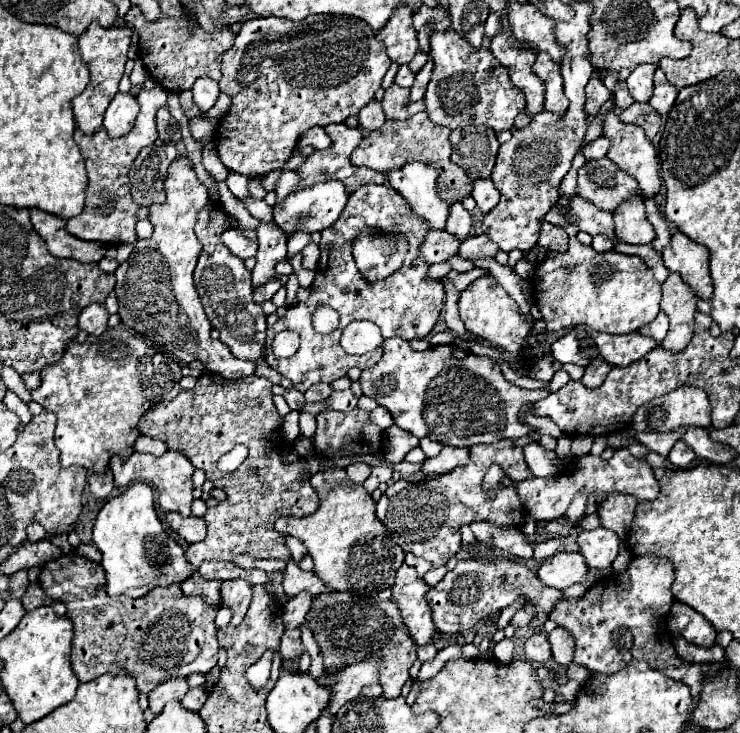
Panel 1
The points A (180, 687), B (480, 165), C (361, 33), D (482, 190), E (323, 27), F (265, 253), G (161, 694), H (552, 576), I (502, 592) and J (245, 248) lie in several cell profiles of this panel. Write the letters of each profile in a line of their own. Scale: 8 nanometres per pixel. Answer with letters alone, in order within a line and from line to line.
A G
B
C E
D
F
H
I
J

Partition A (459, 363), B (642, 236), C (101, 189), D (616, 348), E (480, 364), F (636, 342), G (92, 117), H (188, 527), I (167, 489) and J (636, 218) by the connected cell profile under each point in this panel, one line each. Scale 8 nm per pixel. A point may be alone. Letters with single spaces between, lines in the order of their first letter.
A E
B J
C
D F
G
H
I

